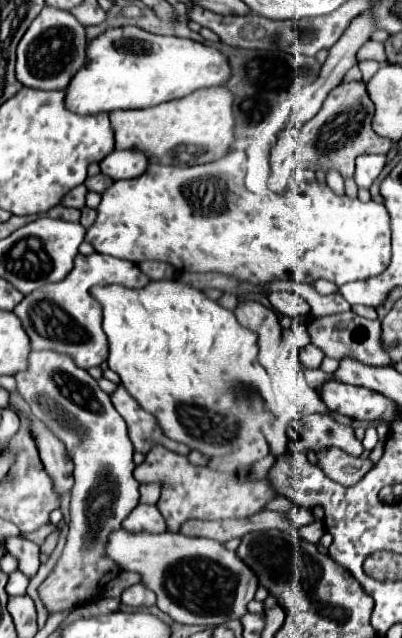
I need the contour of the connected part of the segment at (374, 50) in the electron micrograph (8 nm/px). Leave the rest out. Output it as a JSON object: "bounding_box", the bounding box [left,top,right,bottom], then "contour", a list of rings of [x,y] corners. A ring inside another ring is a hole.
{"bounding_box":[358,41,384,61],"contour":[[[368,41],[360,47],[358,59],[374,59],[384,61],[384,43],[382,41]]]}

